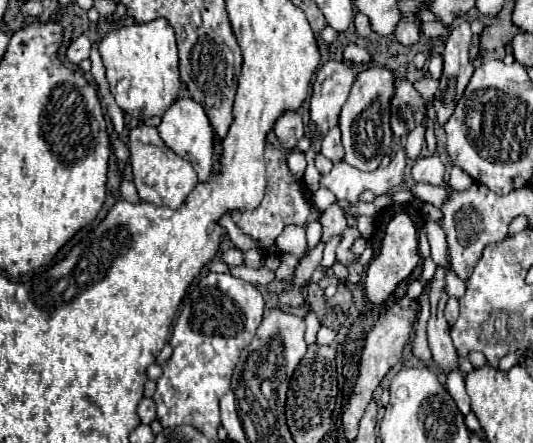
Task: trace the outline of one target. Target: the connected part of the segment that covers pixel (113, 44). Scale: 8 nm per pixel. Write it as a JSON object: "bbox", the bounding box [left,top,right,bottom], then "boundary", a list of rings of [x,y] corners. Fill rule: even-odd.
{"bbox":[99,19,181,119],"boundary":[[[165,19],[151,23],[133,23],[109,31],[101,43],[99,53],[107,69],[107,81],[117,105],[135,119],[149,119],[163,115],[165,109],[175,101],[181,81],[177,67],[177,45],[173,27]],[[125,83],[123,87],[119,87]]]}

